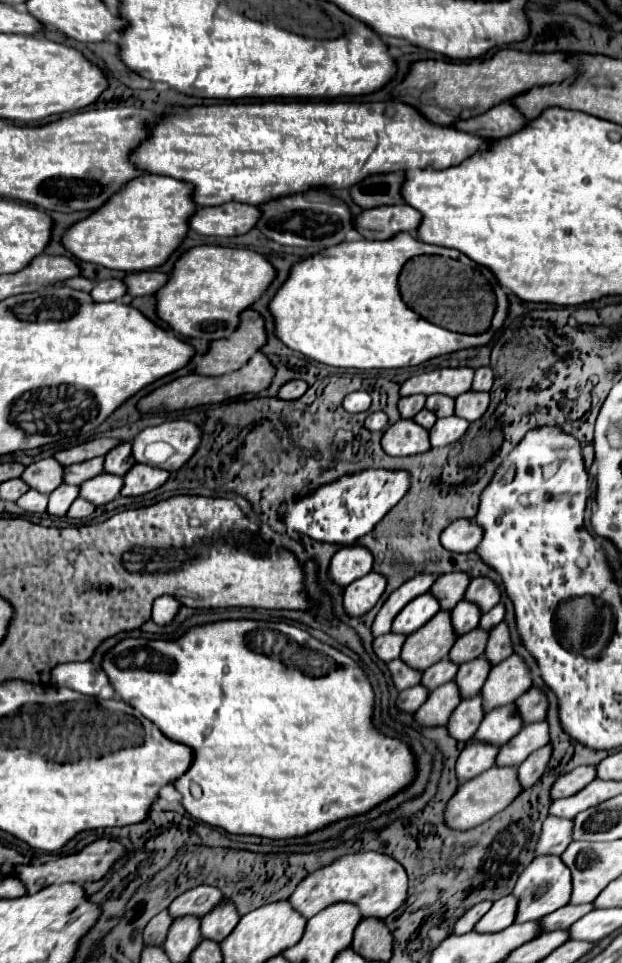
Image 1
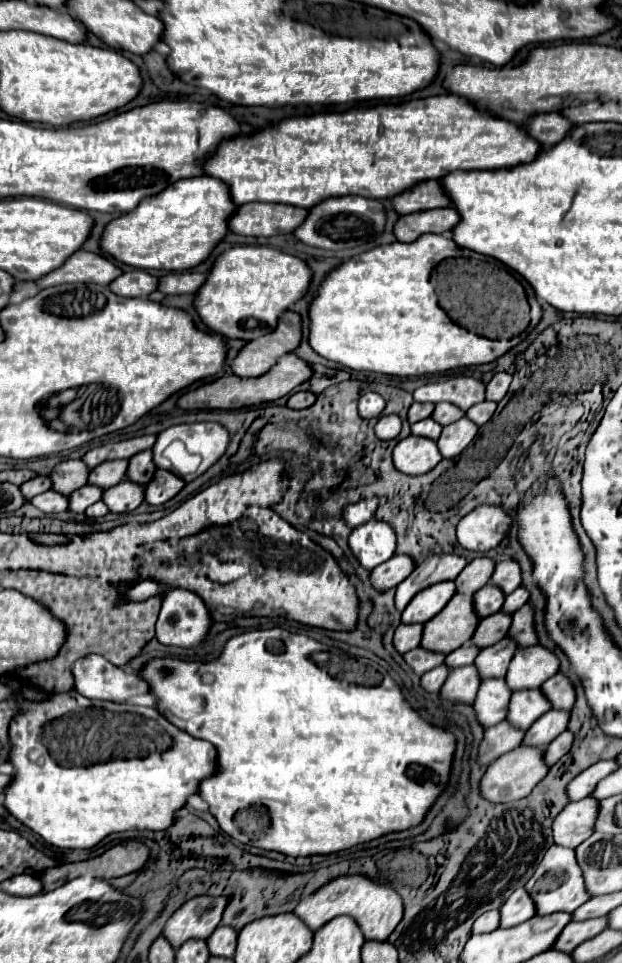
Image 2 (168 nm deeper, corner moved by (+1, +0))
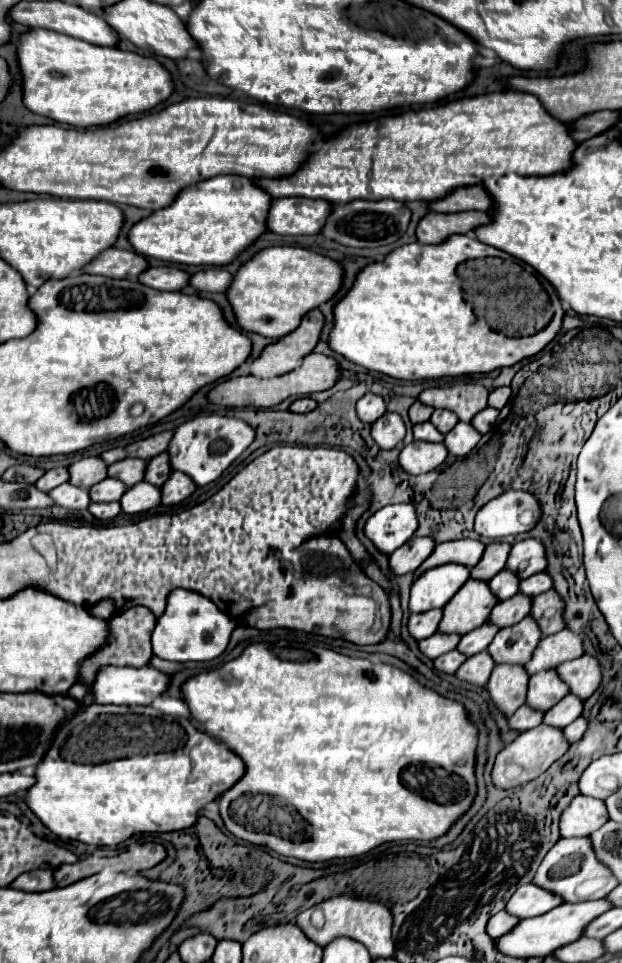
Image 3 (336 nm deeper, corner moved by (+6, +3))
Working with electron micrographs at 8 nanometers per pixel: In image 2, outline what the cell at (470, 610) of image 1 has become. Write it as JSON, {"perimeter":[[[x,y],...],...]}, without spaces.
{"perimeter":[[[485,585],[473,595],[473,599],[475,599],[475,615],[479,615],[479,619],[483,619],[483,617],[489,617],[491,613],[497,613],[501,609],[505,595],[501,593],[499,587]]]}

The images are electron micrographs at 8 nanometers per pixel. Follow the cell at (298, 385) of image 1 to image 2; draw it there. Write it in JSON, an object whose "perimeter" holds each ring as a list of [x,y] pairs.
{"perimeter":[[[299,391],[299,393],[293,393],[287,401],[287,407],[291,409],[305,409],[305,407],[311,407],[315,403],[315,393],[309,393],[309,391]]]}

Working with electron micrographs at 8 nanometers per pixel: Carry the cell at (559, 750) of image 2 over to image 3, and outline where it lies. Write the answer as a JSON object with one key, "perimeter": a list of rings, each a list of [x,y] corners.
{"perimeter":[[[578,718],[578,720],[574,720],[570,726],[566,726],[564,728],[564,736],[568,738],[568,742],[576,742],[576,740],[580,740],[582,738],[582,734],[586,732],[586,728],[588,728],[588,724],[586,724],[586,718]]]}

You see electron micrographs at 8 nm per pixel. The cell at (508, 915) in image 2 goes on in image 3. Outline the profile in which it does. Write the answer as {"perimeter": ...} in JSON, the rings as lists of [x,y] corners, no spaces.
{"perimeter":[[[536,884],[520,886],[514,896],[508,900],[506,910],[518,918],[530,918],[546,914],[548,910],[560,906],[564,900],[554,896],[554,892],[546,892],[544,888],[538,888]]]}

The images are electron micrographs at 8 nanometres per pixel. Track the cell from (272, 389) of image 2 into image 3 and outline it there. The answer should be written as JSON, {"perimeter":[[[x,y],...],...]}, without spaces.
{"perimeter":[[[310,354],[304,358],[300,368],[296,368],[290,374],[278,376],[278,378],[262,380],[262,378],[254,378],[254,376],[240,376],[240,378],[224,380],[208,392],[208,400],[218,404],[218,406],[228,406],[228,408],[246,408],[246,406],[272,408],[272,406],[284,402],[288,396],[330,390],[338,382],[338,378],[340,378],[340,364],[334,358],[324,356],[324,354]]]}

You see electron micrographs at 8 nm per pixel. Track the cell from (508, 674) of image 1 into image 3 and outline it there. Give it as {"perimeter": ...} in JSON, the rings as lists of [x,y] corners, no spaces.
{"perimeter":[[[562,630],[554,636],[546,636],[536,648],[530,664],[526,664],[524,668],[528,670],[528,674],[536,674],[542,670],[556,668],[566,660],[580,658],[582,654],[584,654],[584,638],[576,632]]]}

